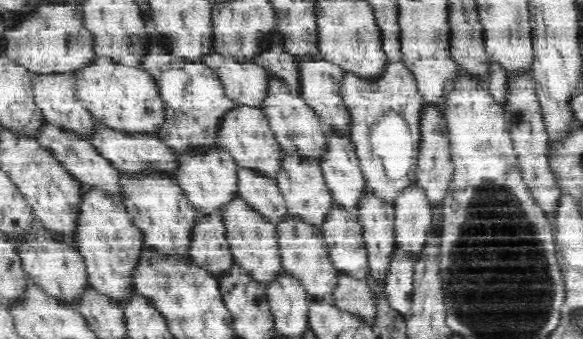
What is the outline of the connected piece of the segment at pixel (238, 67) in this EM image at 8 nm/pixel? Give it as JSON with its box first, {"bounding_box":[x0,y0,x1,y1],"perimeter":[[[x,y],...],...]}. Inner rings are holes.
{"bounding_box":[203,53,273,109],"perimeter":[[[211,53],[203,61],[220,76],[224,93],[237,104],[263,109],[269,96],[273,76],[259,64],[241,62],[219,53]]]}

